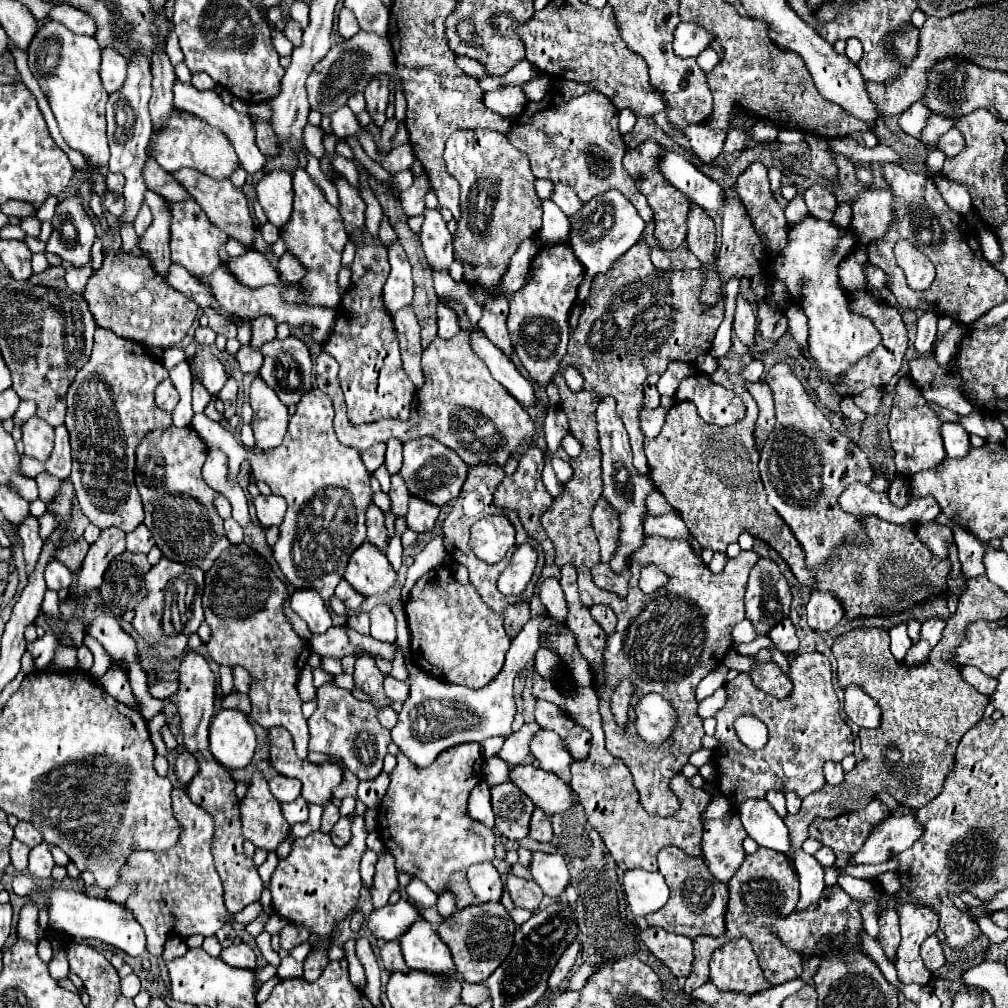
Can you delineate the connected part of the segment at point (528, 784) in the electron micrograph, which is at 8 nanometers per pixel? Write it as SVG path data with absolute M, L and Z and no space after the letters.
M514 766L510 782L514 782L546 814L564 812L572 806L574 792L570 786L556 774L544 772L538 766Z

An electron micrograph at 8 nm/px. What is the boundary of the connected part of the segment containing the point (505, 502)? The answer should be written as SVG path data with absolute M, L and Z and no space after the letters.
M528 446L524 450L524 454L520 456L520 464L518 464L518 470L504 478L500 482L500 486L496 488L496 494L494 494L494 506L498 508L506 508L506 510L516 510L518 516L520 516L520 522L524 526L524 530L528 532L530 538L534 538L542 550L544 550L544 556L546 556L546 564L552 566L554 564L554 546L552 546L552 540L544 534L544 528L540 524L540 516L550 508L552 504L552 496L548 494L548 490L544 488L542 484L542 468L544 468L544 452L538 448L538 446Z

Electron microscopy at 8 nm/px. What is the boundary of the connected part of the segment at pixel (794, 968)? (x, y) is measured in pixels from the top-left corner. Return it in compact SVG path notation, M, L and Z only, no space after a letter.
M758 848L754 854L746 856L742 866L738 868L738 872L730 878L728 882L728 892L730 892L730 900L728 900L728 910L724 916L724 924L726 924L726 932L720 938L708 938L708 936L696 936L692 940L694 944L694 962L692 962L692 972L686 978L684 984L684 992L692 994L692 990L700 988L702 984L706 984L708 978L708 962L710 956L716 948L724 946L726 942L730 942L736 936L746 936L752 942L752 948L758 956L760 968L766 976L766 980L770 984L784 984L788 980L794 980L802 974L802 956L790 948L786 948L784 944L780 944L772 932L770 926L788 916L790 912L794 912L796 902L800 898L800 890L798 890L798 876L794 874L794 870L790 868L788 860L784 854L770 850L770 848Z

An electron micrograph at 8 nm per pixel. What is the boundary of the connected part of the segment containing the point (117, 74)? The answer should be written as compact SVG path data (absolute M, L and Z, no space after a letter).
M102 48L102 62L100 62L100 78L102 86L108 94L120 90L124 78L126 78L126 58L120 56L114 48Z

